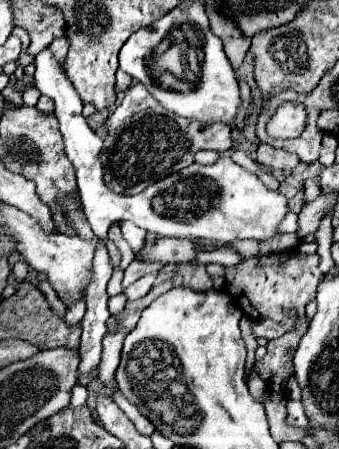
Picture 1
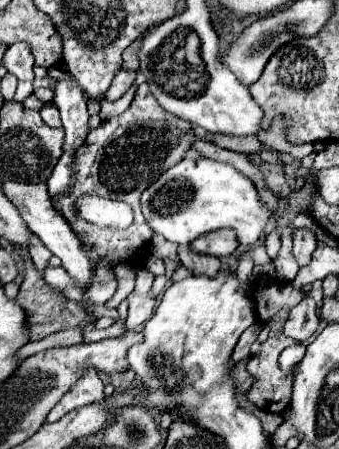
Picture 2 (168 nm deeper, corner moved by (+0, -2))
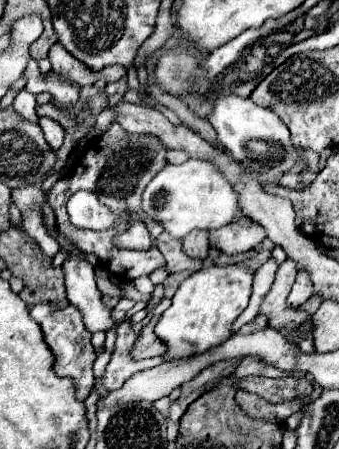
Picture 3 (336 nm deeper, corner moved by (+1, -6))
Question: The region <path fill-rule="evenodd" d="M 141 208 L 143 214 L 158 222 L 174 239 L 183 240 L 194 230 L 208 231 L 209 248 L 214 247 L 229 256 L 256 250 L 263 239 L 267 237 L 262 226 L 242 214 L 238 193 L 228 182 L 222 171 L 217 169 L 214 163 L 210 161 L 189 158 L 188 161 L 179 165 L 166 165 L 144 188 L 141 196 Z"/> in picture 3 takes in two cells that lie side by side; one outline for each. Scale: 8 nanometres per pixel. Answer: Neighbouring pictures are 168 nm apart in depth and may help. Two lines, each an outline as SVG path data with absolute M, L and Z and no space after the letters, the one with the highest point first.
M189 158L179 165L166 165L144 188L141 208L174 239L183 240L194 230L214 230L245 217L239 195L220 169L210 161Z
M241 217L234 223L209 231L209 248L218 249L229 256L240 255L256 250L267 237L262 226L247 217Z

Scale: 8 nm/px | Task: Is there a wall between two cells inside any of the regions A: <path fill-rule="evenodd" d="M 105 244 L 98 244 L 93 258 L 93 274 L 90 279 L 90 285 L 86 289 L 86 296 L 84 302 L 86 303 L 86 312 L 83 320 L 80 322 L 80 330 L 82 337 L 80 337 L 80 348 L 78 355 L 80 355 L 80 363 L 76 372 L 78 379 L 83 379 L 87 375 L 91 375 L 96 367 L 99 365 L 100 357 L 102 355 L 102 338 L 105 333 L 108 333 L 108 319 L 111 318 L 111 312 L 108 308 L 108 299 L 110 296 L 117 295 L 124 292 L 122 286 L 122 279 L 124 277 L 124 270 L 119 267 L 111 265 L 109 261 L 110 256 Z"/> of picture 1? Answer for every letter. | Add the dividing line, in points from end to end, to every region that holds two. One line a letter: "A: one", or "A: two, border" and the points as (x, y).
A: two, border (113, 266), (105, 288), (109, 296)

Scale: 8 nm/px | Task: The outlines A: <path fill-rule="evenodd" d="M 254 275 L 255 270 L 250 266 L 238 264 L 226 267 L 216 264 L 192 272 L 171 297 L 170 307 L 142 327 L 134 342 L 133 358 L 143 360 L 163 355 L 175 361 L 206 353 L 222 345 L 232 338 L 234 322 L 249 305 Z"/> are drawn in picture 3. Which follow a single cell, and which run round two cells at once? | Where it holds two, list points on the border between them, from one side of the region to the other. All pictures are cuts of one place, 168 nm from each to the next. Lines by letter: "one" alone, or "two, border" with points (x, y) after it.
A: two, border (159, 316), (153, 331), (157, 339), (165, 347), (163, 354)

